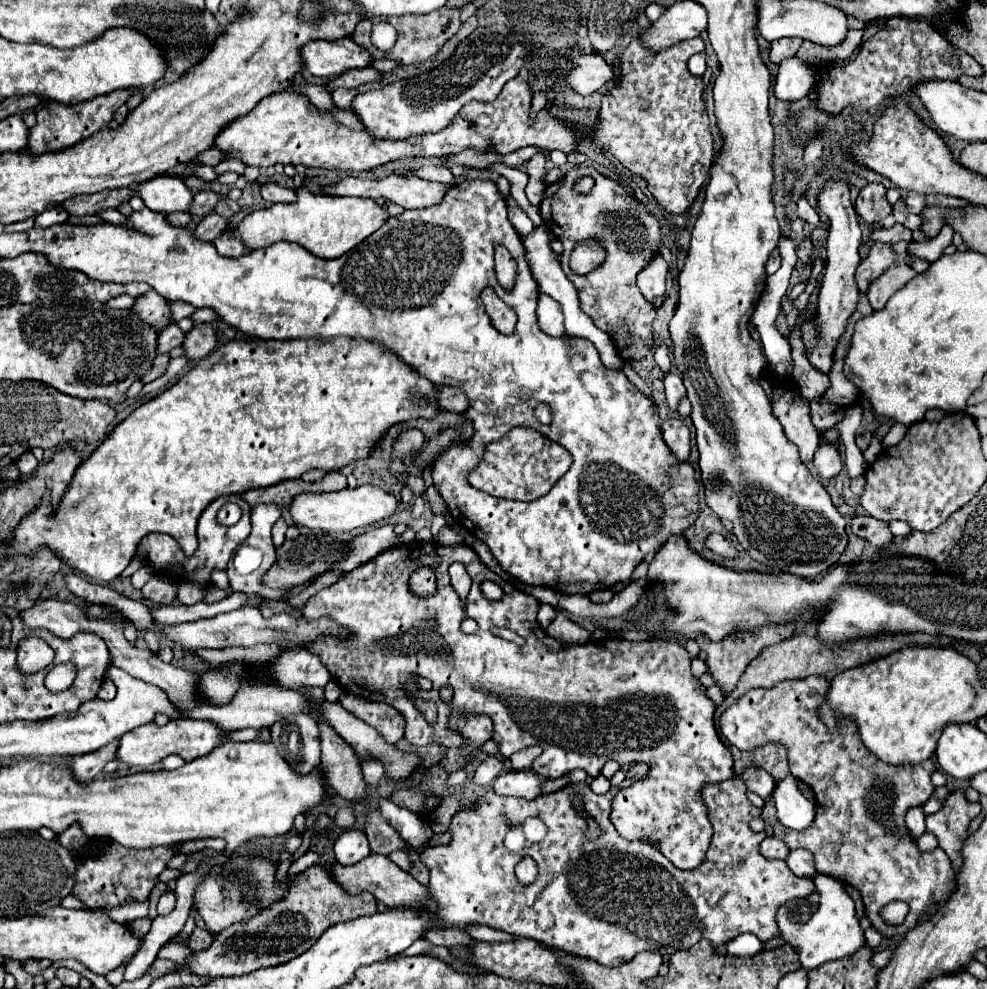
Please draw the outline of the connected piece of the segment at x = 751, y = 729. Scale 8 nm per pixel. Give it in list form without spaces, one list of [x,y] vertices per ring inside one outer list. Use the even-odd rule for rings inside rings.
[[[807,677],[801,681],[785,681],[771,689],[753,689],[747,695],[743,695],[737,703],[733,703],[723,715],[721,715],[721,733],[727,737],[731,745],[735,745],[741,751],[751,751],[757,747],[763,747],[767,743],[779,743],[787,750],[787,760],[790,771],[799,781],[807,783],[817,801],[817,815],[809,829],[805,831],[791,831],[777,823],[775,837],[785,841],[791,849],[807,849],[813,853],[815,869],[817,873],[831,875],[835,879],[843,879],[841,883],[847,883],[855,887],[861,897],[865,899],[865,909],[871,919],[871,925],[881,931],[885,937],[893,935],[905,935],[907,929],[911,929],[925,911],[935,907],[935,903],[943,901],[955,879],[955,871],[949,863],[949,857],[937,849],[937,855],[933,853],[921,853],[917,849],[915,839],[909,835],[905,827],[905,813],[911,807],[917,807],[925,803],[931,793],[931,773],[935,771],[933,761],[917,763],[917,765],[889,765],[877,759],[859,739],[857,729],[853,723],[843,723],[841,735],[829,733],[829,729],[821,723],[817,717],[819,703],[825,699],[825,691],[829,689],[829,681],[823,677]],[[891,901],[905,901],[909,905],[909,915],[903,925],[889,925],[881,917],[881,909]]]

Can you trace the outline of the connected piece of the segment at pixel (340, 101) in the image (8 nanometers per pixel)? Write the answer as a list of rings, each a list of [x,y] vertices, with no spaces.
[[[337,89],[337,91],[333,91],[333,101],[335,101],[335,105],[339,107],[339,109],[347,109],[347,107],[351,107],[351,101],[355,99],[355,95],[357,95],[359,91],[357,89]]]

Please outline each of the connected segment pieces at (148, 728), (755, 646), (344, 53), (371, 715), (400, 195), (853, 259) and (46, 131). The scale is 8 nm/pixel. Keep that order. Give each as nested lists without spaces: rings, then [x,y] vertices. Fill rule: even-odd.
[[[173,719],[165,727],[159,727],[155,723],[145,723],[141,727],[135,727],[133,731],[127,731],[119,739],[117,755],[115,759],[129,765],[129,767],[149,767],[159,763],[165,755],[179,755],[183,761],[195,761],[207,753],[211,753],[225,733],[211,721],[197,721],[197,719]]]
[[[777,625],[777,627],[763,627],[759,631],[753,631],[751,633],[737,633],[737,635],[731,635],[727,639],[723,639],[721,643],[713,643],[709,639],[703,639],[703,649],[707,651],[707,667],[711,669],[711,675],[715,679],[715,683],[721,685],[723,689],[723,695],[729,695],[729,691],[733,691],[733,687],[737,685],[741,673],[745,671],[745,667],[767,647],[767,645],[775,645],[775,643],[781,643],[783,639],[791,637],[793,633],[793,625]]]
[[[351,37],[335,41],[309,41],[301,47],[303,67],[315,77],[333,79],[349,69],[361,69],[371,63],[369,51],[359,47]]]
[[[343,693],[339,697],[341,707],[345,707],[349,713],[357,715],[359,719],[363,719],[367,725],[373,725],[375,731],[387,741],[387,743],[397,743],[403,737],[403,729],[405,729],[405,721],[403,717],[391,709],[389,705],[381,705],[381,703],[369,703],[365,699],[359,699],[355,695],[347,695]]]
[[[389,175],[381,181],[345,177],[333,187],[325,187],[325,193],[329,195],[385,199],[385,201],[401,205],[403,209],[435,207],[437,203],[441,203],[441,199],[445,199],[445,191],[449,191],[447,183],[433,183],[419,177],[403,179],[399,175]]]
[[[835,179],[825,181],[823,189],[819,191],[817,205],[819,205],[819,213],[827,215],[827,219],[829,219],[829,237],[827,237],[827,263],[825,263],[825,273],[821,279],[817,321],[815,321],[815,327],[819,331],[819,345],[809,355],[809,361],[819,371],[829,373],[833,349],[837,345],[837,339],[843,335],[845,323],[847,323],[849,315],[855,311],[857,297],[859,297],[859,287],[855,281],[855,269],[859,265],[857,251],[861,245],[861,227],[859,227],[857,213],[851,205],[851,199],[849,199],[847,181],[835,181]]]
[[[121,89],[121,91],[113,91],[109,95],[101,95],[101,99],[89,99],[89,103],[77,103],[77,105],[45,103],[37,111],[37,125],[33,129],[29,129],[27,147],[23,151],[27,151],[33,157],[43,155],[43,153],[63,151],[63,149],[73,147],[75,143],[99,133],[99,131],[109,129],[109,123],[113,119],[115,109],[121,107],[129,95],[131,95],[129,89]]]

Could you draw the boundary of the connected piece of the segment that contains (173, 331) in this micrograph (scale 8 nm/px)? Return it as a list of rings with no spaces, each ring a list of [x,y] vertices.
[[[171,323],[169,327],[165,327],[161,333],[159,333],[159,339],[157,339],[157,355],[165,355],[169,353],[171,349],[179,347],[183,343],[183,337],[185,333],[177,327],[177,323]]]

